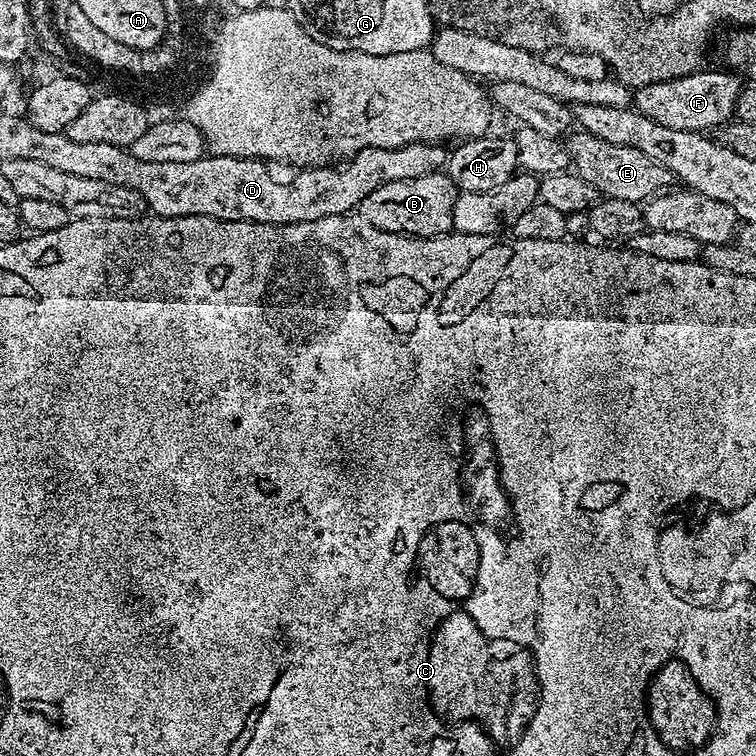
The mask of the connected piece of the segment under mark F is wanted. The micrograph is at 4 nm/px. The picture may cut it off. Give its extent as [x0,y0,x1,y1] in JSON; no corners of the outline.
[634,70,742,133]

